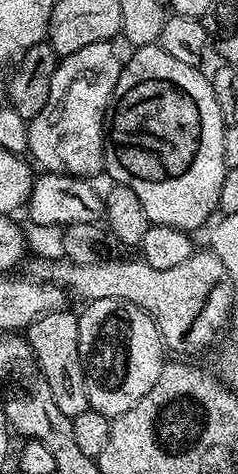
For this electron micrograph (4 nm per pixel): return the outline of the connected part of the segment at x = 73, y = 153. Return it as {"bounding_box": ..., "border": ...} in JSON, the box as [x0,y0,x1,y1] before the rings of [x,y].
{"bounding_box":[28,41,124,179],"border":[[[114,41],[88,43],[88,47],[59,60],[48,103],[28,123],[28,153],[39,170],[83,179],[103,172],[104,126],[124,64],[114,47]]]}

